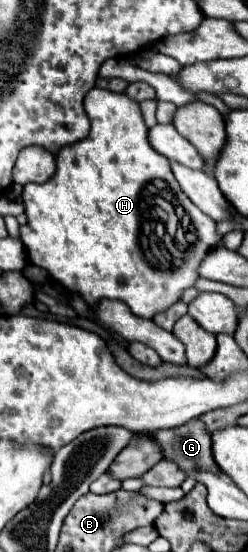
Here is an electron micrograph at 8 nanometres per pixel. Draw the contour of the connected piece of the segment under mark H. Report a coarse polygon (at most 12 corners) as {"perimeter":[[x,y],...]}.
{"perimeter":[[92,88],[90,134],[26,184],[22,244],[88,304],[152,318],[216,222]]}

